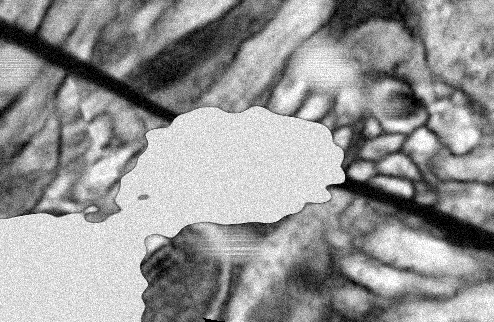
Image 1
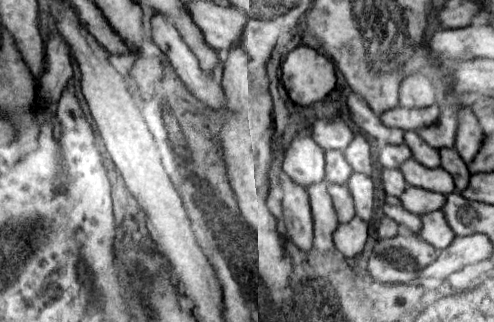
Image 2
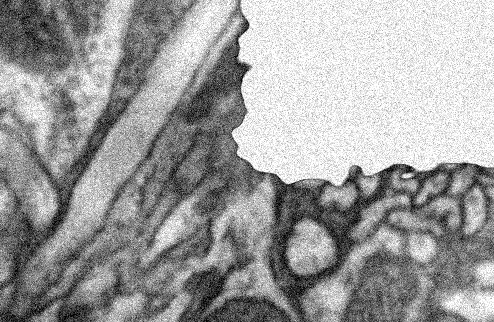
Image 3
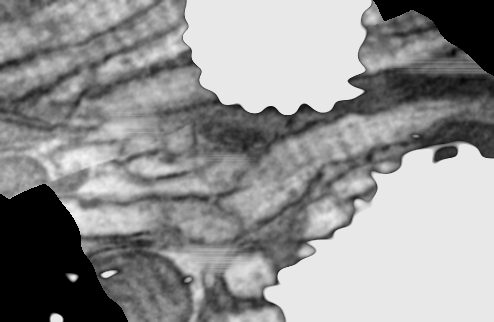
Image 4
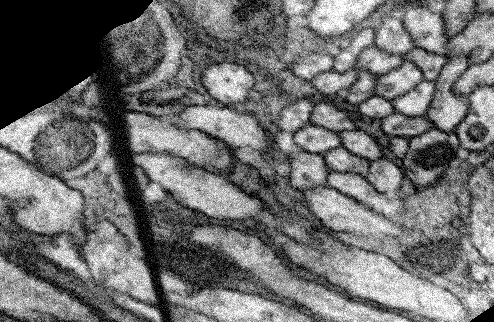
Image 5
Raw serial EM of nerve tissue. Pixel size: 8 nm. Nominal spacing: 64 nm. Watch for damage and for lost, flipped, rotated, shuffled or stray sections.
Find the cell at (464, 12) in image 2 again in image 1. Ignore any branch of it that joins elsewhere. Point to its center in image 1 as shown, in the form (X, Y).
(353, 301)

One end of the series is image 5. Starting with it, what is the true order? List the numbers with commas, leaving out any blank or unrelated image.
5, 1, 4, 2, 3

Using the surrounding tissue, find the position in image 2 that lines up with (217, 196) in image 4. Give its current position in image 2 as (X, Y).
(224, 61)

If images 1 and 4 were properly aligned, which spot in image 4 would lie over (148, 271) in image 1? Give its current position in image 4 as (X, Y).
(126, 245)

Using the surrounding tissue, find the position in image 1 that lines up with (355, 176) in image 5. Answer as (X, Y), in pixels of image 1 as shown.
(324, 113)

